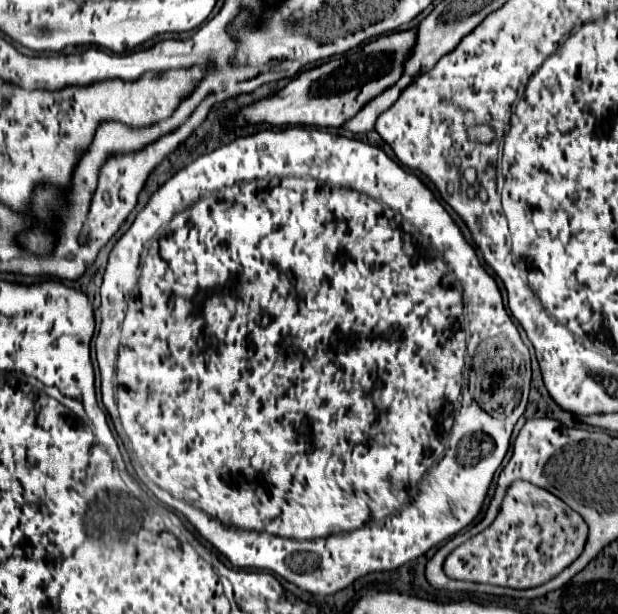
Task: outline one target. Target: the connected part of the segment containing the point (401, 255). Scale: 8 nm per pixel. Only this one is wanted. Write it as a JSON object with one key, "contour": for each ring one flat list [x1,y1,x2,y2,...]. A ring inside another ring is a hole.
{"contour":[[293,126,293,128,285,128,285,130,277,130,277,132,274,130,262,130,257,132,257,134,251,134,251,136,237,138,237,140,233,140,229,144,219,146,211,154,205,154,205,156,197,158,193,164,189,164,187,168,183,168,181,172,171,176,151,196,147,206,137,214,137,218,131,224,131,228,113,246,101,284,101,302,107,302,107,314,103,314,101,330,99,330,97,340,95,340,95,348,97,348,97,362,99,362,101,373,102,401,107,414,113,422,116,433,126,447,137,480,149,492,153,492,165,506,169,506,175,512,183,514,195,526,195,530,207,542,213,544,213,548,217,548,223,556,229,558,229,562,235,568,271,570,273,574,285,578,287,582,291,582,291,584,295,584,301,590,307,590,311,594,323,594,323,596,335,594,335,592,343,590,345,586,353,584,359,576,365,576,369,572,395,570,395,568,403,566,405,562,423,556,433,546,441,544,443,540,447,540,447,538,455,536,457,532,461,532,463,528,467,528,475,520,475,516,479,514,479,510,483,506,483,500,487,496,491,480,493,480,497,468,501,466,501,462,503,462,503,458,505,458,505,454,509,450,509,440,511,440,513,426,523,416,525,406,527,406,529,380,531,380,529,350,523,344,523,340,521,340,521,336,519,336,511,316,503,308,503,300,501,300,501,292,497,288,497,282,479,264,479,258,477,258,475,250,465,242,461,230,455,226,455,222,449,216,449,212,437,202,433,192,415,174,403,170,383,150,379,150,375,146,369,146,369,144,354,138,337,136,337,134,315,127,307,130,305,126],[473,334,503,334,511,342,511,362,515,362,515,366,511,364,511,368,503,368,503,384,499,384,501,376,495,374,495,388,493,388,493,392,495,392,495,396,497,394,501,394,501,396,497,396,495,400,489,400,489,410,479,406,475,400,471,400,471,402,465,400,465,374,463,372,467,368,465,366,467,344,469,342,477,342,477,340,473,340]]}

